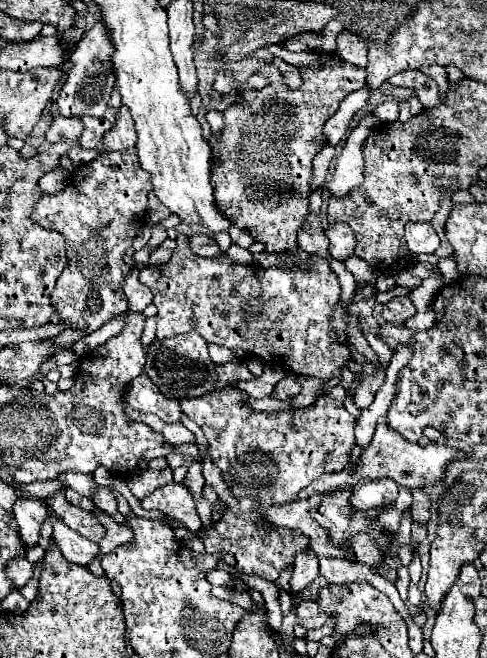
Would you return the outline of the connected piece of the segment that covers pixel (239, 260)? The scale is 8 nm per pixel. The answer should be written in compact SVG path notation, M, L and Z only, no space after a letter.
M231 246L231 252L227 254L235 264L251 264L251 252L249 250L243 250L243 248L237 248L237 246Z

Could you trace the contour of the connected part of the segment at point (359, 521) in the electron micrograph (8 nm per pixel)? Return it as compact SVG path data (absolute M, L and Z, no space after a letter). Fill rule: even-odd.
M341 490L333 496L325 496L321 506L311 510L311 516L331 534L333 544L351 544L357 532L367 532L365 518L371 516L377 522L379 516L379 512L353 512L349 508L349 494L349 490Z

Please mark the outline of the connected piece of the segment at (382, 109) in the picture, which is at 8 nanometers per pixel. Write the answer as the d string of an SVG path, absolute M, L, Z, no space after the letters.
M383 102L381 106L377 106L375 110L373 110L373 114L381 120L381 122L395 122L397 120L397 116L399 116L399 106L397 106L397 102Z

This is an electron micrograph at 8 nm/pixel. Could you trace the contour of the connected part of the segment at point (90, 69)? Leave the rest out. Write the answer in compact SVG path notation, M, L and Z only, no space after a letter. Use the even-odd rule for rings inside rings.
M101 20L81 36L81 40L75 46L75 52L69 60L69 72L63 88L59 90L57 108L59 114L73 118L73 116L95 116L101 118L107 110L109 96L115 88L115 68L111 62L111 56L115 52L115 46L111 44L111 32L105 28Z

